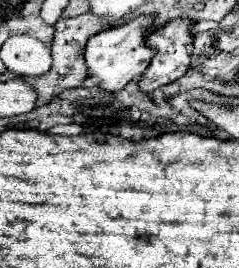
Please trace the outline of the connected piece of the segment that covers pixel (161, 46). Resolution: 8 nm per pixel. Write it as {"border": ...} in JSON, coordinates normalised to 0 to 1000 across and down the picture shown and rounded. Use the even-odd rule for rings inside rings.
{"border":[[[745,67],[619,134],[619,164],[636,179],[661,179],[661,194],[636,216],[619,261],[577,299],[594,343],[636,343],[778,276],[778,261],[795,254],[795,201],[812,157],[812,134],[795,119],[803,97],[803,75]]]}

